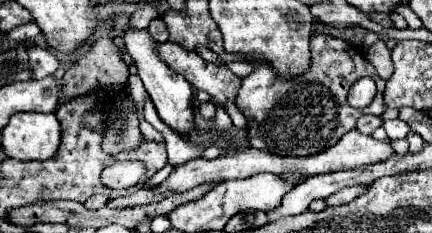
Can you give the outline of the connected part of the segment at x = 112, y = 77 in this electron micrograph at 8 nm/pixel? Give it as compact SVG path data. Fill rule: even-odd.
M100 36L62 78L62 92L68 98L102 88L114 88L128 82L128 66L116 52L112 38Z

